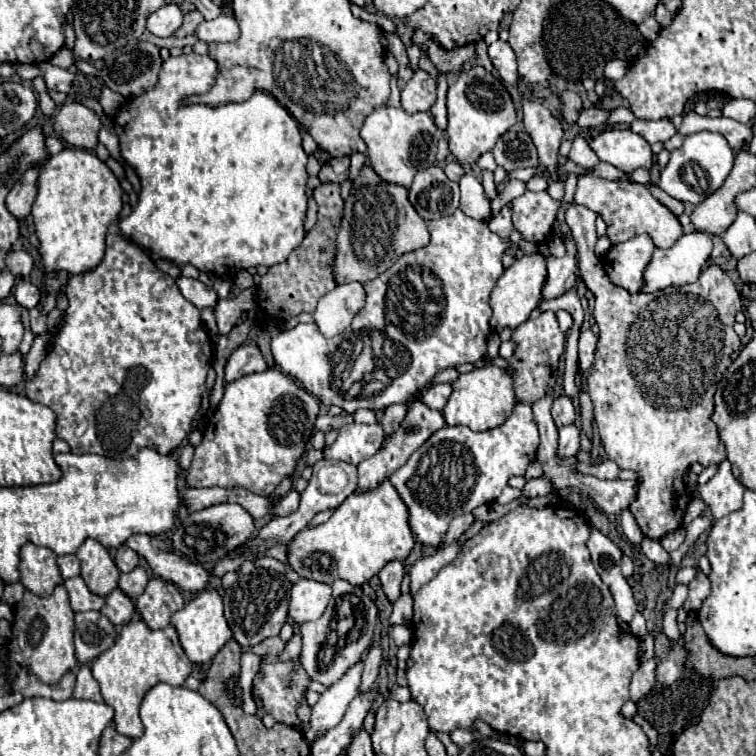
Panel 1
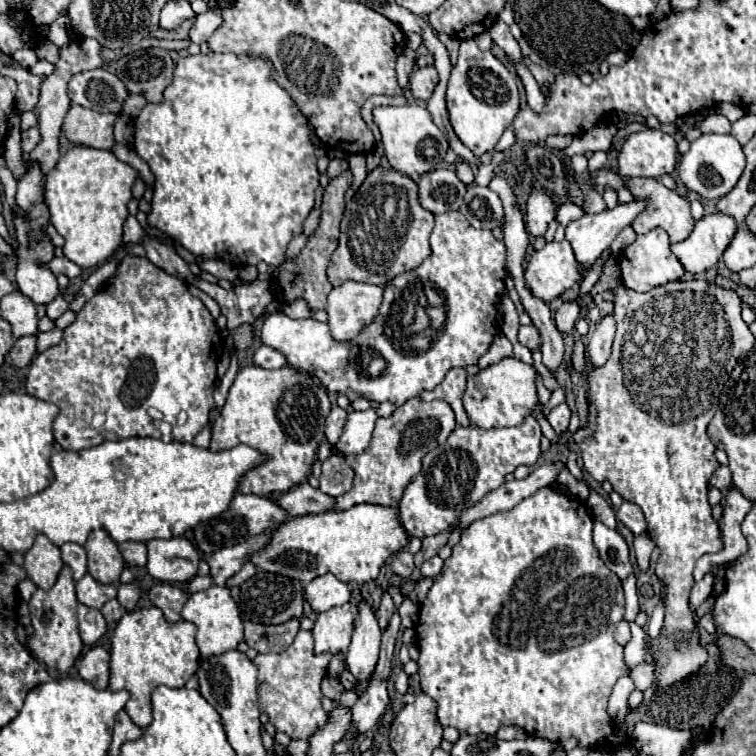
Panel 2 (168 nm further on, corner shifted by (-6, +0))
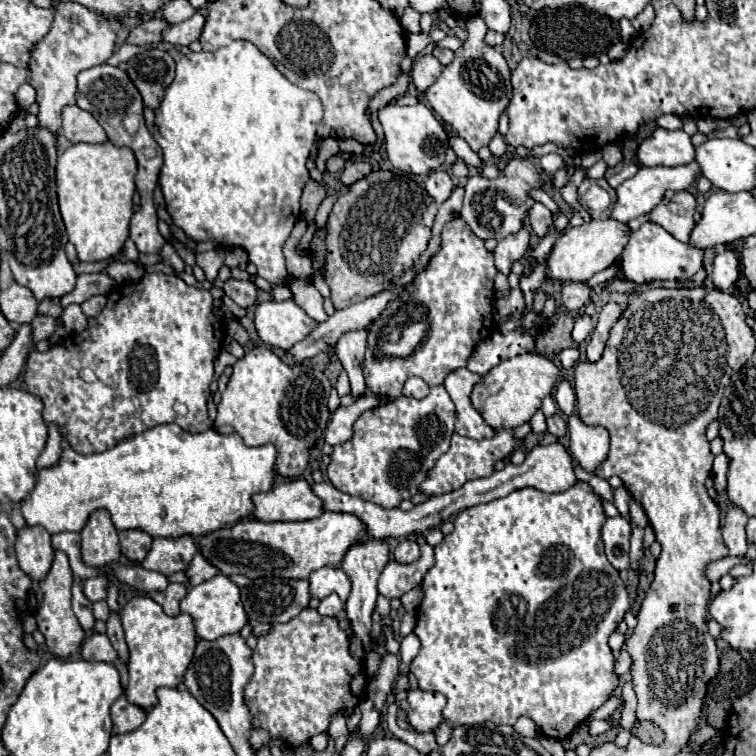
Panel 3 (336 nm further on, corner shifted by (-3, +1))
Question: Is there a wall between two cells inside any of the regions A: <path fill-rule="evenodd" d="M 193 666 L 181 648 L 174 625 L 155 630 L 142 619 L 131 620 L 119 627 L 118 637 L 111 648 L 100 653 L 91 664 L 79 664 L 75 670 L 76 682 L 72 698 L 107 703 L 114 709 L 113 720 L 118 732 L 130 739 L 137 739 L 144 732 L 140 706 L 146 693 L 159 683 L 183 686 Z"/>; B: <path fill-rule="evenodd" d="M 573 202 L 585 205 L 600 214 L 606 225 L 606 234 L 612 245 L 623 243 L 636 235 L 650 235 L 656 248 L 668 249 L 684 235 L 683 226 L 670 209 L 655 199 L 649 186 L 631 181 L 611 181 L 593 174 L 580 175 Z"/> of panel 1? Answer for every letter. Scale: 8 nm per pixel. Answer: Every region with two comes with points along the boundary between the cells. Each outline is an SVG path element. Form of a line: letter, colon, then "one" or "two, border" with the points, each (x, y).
A: two, border (90, 664), (92, 676), (98, 684), (103, 701)
B: one

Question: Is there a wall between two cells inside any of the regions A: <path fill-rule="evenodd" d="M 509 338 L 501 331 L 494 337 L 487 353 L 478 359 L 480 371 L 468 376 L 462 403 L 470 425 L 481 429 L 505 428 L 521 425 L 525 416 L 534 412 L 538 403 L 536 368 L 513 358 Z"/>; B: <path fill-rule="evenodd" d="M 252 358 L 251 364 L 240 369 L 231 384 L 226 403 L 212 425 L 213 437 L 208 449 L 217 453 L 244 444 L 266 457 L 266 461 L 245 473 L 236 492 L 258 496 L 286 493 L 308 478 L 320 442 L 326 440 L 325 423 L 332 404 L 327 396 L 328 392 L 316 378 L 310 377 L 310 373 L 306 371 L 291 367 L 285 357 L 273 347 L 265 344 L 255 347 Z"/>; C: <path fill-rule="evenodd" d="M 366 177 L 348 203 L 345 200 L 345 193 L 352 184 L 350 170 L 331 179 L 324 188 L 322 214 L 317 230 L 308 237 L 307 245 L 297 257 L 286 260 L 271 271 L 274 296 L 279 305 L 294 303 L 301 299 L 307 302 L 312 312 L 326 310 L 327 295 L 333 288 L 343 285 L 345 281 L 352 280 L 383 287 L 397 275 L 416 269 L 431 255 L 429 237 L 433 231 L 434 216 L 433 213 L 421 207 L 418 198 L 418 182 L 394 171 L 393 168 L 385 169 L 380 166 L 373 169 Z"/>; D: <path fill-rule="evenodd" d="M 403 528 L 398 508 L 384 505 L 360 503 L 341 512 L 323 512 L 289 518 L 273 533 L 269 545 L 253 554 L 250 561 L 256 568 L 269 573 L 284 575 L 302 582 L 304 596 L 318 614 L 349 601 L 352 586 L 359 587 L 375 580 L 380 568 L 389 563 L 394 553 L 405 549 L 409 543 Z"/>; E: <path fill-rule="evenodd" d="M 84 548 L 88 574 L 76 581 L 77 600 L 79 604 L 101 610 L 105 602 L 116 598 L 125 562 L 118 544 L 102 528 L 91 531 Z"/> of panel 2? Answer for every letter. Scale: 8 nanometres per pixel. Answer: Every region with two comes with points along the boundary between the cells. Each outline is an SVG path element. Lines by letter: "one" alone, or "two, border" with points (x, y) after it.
A: two, border (512, 357), (503, 358), (480, 370)
B: two, border (251, 364), (269, 369), (287, 365)
C: two, border (347, 203), (339, 224), (337, 245), (330, 256), (325, 271), (327, 279), (334, 287)
D: two, border (303, 585), (327, 571), (351, 586)
E: two, border (88, 574), (103, 584), (114, 584), (116, 586)

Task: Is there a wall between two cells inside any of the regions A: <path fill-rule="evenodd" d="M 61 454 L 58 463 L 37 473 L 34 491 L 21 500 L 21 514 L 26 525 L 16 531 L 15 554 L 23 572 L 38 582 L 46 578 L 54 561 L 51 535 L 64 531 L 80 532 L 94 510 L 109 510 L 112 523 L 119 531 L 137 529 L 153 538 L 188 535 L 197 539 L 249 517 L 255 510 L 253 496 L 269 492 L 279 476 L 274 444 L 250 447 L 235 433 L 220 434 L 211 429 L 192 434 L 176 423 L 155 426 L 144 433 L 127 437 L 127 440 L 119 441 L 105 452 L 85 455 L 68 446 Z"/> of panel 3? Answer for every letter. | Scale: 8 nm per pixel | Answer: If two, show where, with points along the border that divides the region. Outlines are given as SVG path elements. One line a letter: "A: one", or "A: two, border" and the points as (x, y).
A: two, border (26, 525), (41, 525), (50, 535)

